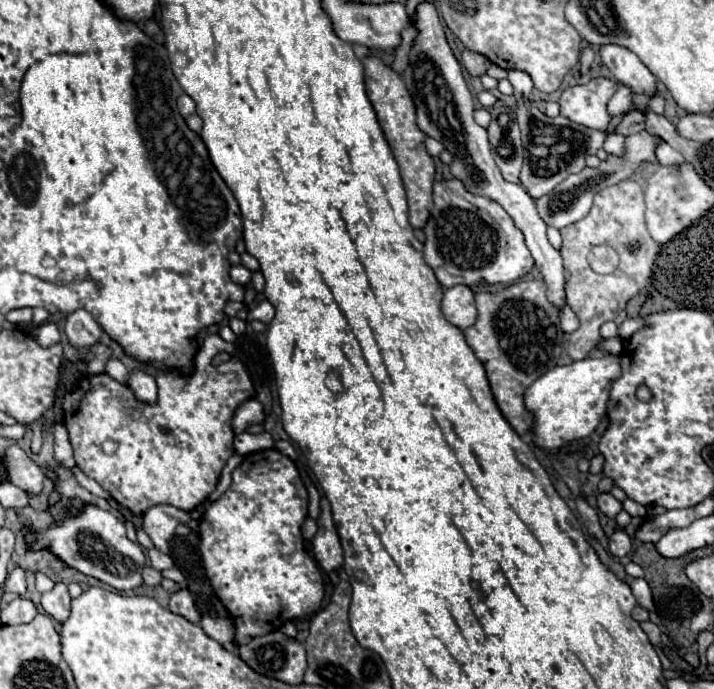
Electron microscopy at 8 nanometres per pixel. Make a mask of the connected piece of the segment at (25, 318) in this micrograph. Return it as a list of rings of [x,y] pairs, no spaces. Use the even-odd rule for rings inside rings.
[[[13,309],[7,315],[7,321],[11,321],[11,323],[31,323],[33,321],[33,309]]]

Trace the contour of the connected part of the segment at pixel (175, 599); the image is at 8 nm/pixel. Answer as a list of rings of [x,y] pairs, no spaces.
[[[177,589],[175,593],[171,593],[171,601],[169,601],[169,609],[177,615],[183,615],[185,619],[193,621],[193,623],[199,623],[201,615],[197,613],[195,605],[193,605],[193,599],[191,599],[191,593],[187,589]]]

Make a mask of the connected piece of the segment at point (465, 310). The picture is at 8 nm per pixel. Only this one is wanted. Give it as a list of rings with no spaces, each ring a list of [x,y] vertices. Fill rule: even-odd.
[[[455,285],[451,289],[443,291],[443,303],[441,311],[447,317],[449,323],[453,323],[459,329],[467,329],[477,319],[477,307],[473,291],[467,285]]]

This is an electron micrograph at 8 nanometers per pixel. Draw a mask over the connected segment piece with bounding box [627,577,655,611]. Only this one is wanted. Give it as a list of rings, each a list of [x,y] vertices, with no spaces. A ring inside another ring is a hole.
[[[627,577],[627,583],[631,585],[631,591],[633,591],[635,599],[637,599],[637,605],[641,605],[647,611],[653,611],[655,605],[653,605],[653,597],[651,597],[651,589],[649,589],[647,581],[645,579],[631,579],[631,577]]]

